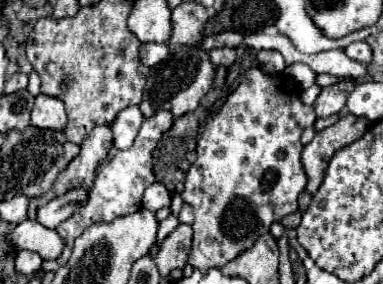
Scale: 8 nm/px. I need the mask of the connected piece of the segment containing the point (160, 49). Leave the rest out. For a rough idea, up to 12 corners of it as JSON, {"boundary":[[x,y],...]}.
{"boundary":[[142,43],[140,59],[148,67],[168,57],[166,43]]}

